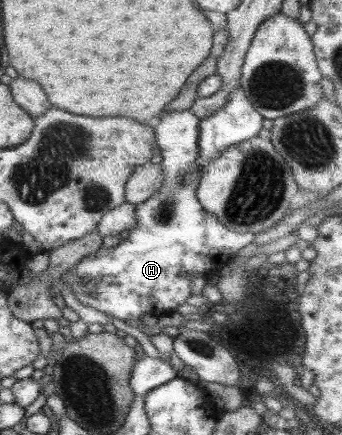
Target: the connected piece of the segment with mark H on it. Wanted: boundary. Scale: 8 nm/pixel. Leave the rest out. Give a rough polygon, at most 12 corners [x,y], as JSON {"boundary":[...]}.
{"boundary":[[197,119],[152,123],[163,186],[59,278],[115,318],[183,304],[253,233],[201,208]]}

